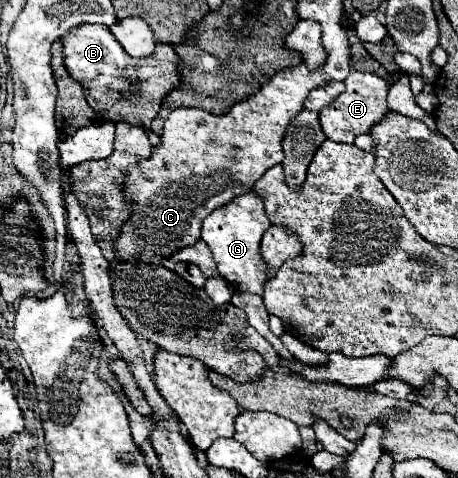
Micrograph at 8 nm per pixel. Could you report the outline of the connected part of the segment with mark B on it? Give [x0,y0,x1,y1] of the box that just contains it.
[63,24,179,134]

